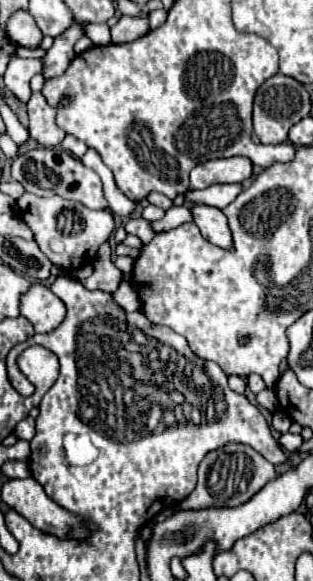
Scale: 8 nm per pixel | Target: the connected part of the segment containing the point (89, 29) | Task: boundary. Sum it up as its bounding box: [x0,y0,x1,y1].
[84,23,110,46]

